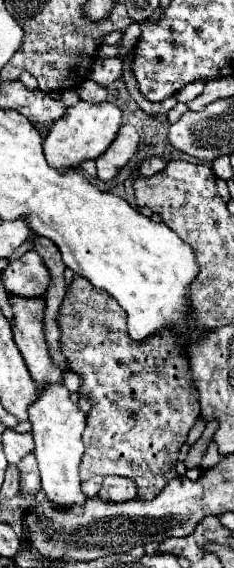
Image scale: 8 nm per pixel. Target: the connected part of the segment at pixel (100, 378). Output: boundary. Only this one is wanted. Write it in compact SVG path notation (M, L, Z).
M76 277L72 279L70 283L70 291L68 291L68 297L64 299L62 307L60 307L60 319L56 317L58 321L58 327L62 331L60 335L60 351L64 353L66 361L68 361L68 367L76 373L82 375L82 393L88 395L92 401L94 401L94 407L92 411L88 413L88 421L86 421L86 429L84 429L84 435L82 435L82 441L86 445L86 453L82 457L82 465L80 465L80 475L82 479L88 479L92 475L120 475L120 477L128 477L134 481L136 489L138 489L138 499L154 499L156 495L160 495L160 491L166 487L168 481L172 481L176 477L176 471L174 471L174 465L178 461L178 453L180 453L180 447L186 443L186 437L190 433L190 429L194 427L198 415L200 415L200 405L198 405L198 393L196 393L196 387L192 385L192 375L188 375L188 361L186 357L182 355L182 347L184 347L184 341L180 337L176 337L174 333L160 333L156 337L150 337L148 341L144 341L144 345L136 343L136 341L128 341L127 332L127 317L125 311L120 309L120 305L116 305L116 301L112 301L112 297L108 297L108 293L104 293L102 289L96 289L94 285L88 285L88 281L84 281L84 277Z

